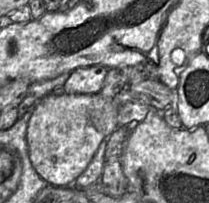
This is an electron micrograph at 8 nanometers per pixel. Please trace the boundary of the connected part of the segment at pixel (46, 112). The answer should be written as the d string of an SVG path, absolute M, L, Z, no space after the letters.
M100 93L46 95L35 103L27 128L32 166L48 184L72 186L89 165L100 143L118 126L117 111L112 100Z

